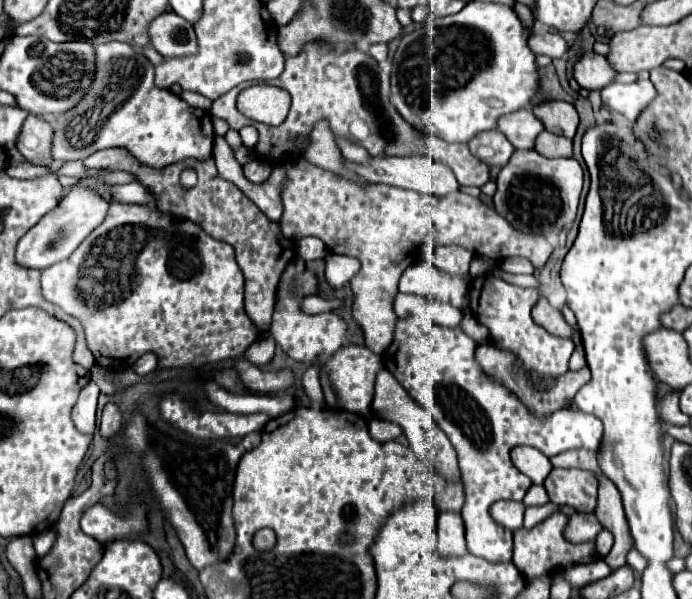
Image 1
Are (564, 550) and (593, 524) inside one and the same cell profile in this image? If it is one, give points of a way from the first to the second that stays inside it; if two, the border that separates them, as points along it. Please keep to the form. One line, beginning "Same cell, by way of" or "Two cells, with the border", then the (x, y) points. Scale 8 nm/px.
Two cells, with the border (571, 517), (570, 523), (568, 524), (568, 527), (566, 528), (565, 532), (566, 538), (576, 544), (586, 542), (586, 540), (595, 541)

